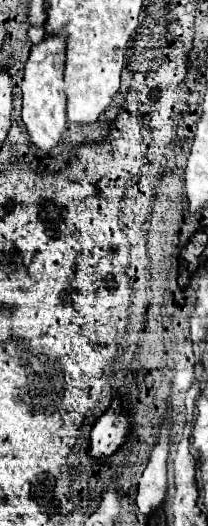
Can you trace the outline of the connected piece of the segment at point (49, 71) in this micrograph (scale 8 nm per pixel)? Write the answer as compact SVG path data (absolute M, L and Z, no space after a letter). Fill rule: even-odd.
M47 37L31 49L31 55L25 63L25 77L21 81L21 89L23 89L21 119L27 127L31 143L43 151L51 151L61 141L65 125L67 125L65 91L63 91L63 61L65 61L63 37Z

